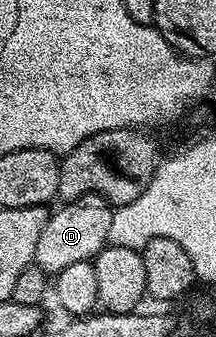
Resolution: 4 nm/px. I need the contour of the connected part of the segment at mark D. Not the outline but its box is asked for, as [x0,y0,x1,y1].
[34,196,114,274]

